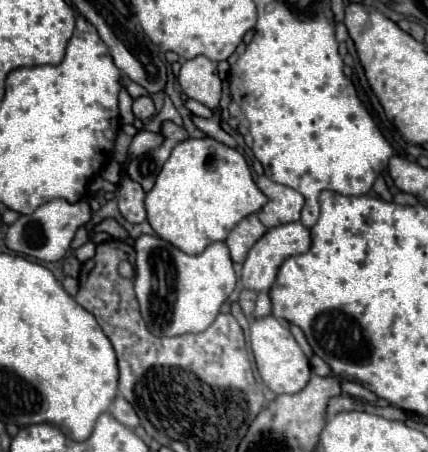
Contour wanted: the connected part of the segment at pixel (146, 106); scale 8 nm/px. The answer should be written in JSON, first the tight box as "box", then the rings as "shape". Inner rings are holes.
{"box":[133,96,155,120],"shape":[[[149,96],[133,100],[133,114],[135,114],[135,118],[147,120],[149,116],[153,116],[153,112],[155,112],[155,106],[153,106],[153,102],[151,102]]]}

